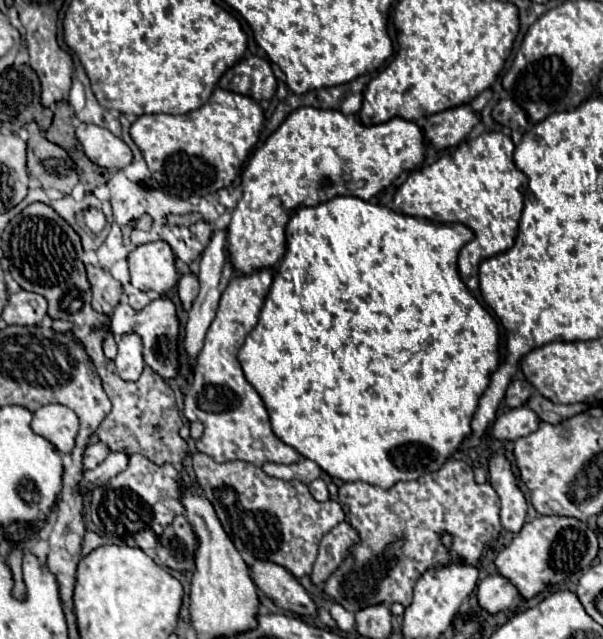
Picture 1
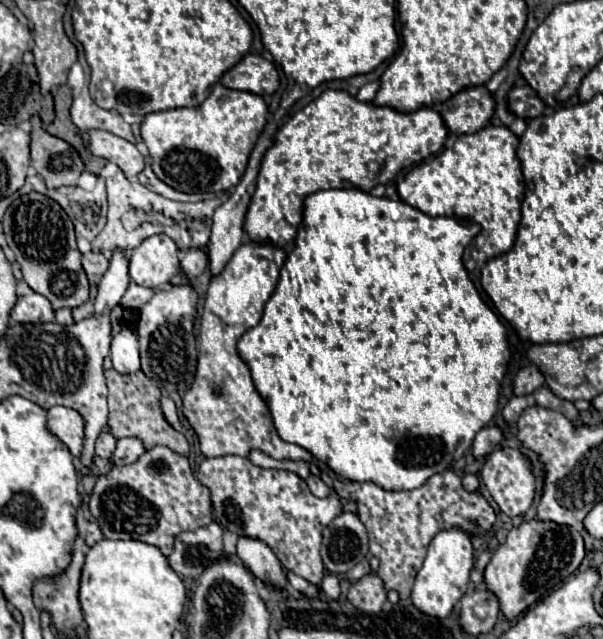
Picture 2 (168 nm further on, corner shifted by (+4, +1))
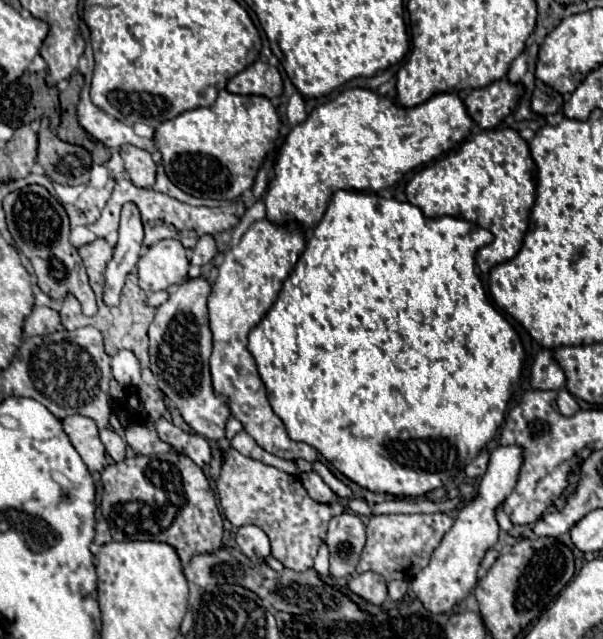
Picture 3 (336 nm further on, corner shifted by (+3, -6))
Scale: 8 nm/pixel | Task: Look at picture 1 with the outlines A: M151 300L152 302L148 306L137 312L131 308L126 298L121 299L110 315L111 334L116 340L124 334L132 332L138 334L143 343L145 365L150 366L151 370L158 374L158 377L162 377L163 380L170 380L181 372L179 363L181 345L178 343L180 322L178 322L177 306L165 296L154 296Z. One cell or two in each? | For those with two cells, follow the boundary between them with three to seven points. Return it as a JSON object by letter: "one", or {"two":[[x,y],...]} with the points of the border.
{"A":"one"}

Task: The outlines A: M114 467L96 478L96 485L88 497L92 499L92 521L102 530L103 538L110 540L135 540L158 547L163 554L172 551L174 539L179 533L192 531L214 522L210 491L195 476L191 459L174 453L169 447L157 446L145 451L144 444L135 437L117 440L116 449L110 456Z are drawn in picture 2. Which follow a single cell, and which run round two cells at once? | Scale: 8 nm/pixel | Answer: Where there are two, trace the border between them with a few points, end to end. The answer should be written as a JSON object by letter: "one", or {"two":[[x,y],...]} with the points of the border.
{"A":{"two":[[145,452],[128,464],[114,466]]}}

